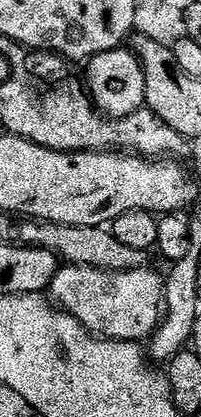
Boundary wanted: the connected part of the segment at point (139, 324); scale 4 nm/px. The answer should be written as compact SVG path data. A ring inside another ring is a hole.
M63 264L53 276L49 294L54 305L72 314L89 333L117 342L142 343L150 339L163 317L165 278L162 273L151 269L98 270Z

